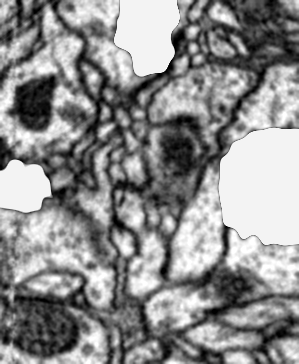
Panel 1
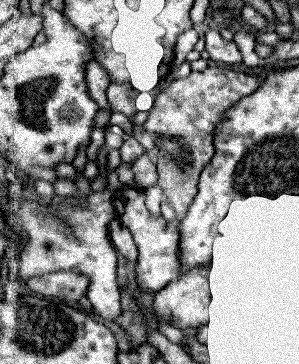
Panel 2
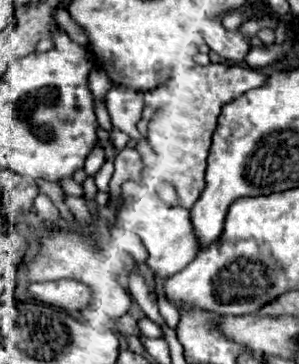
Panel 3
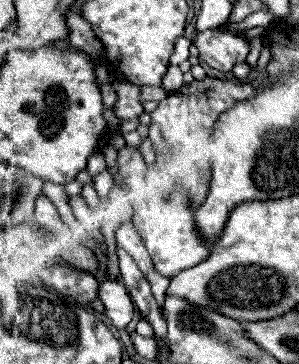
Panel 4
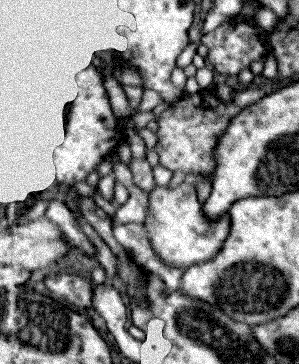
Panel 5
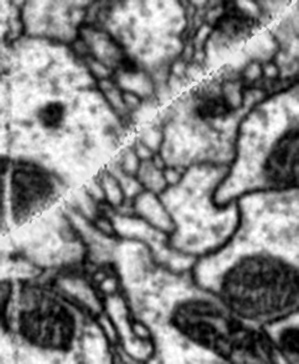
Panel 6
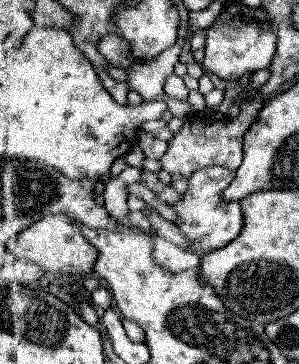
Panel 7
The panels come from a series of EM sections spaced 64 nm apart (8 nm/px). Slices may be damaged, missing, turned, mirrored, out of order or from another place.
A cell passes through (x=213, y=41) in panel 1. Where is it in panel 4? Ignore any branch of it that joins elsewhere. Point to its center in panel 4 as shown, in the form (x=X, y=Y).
(x=221, y=50)

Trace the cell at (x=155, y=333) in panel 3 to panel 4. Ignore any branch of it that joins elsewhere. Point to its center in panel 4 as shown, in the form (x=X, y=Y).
(x=144, y=328)

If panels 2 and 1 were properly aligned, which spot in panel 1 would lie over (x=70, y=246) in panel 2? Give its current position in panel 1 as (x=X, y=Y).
(x=69, y=248)

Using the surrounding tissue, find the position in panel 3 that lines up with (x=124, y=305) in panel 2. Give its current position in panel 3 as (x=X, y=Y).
(x=126, y=297)

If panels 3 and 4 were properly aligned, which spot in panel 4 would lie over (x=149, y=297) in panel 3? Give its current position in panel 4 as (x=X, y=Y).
(x=147, y=302)

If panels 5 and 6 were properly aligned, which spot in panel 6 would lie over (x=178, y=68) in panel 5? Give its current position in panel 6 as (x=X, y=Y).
(x=175, y=73)

